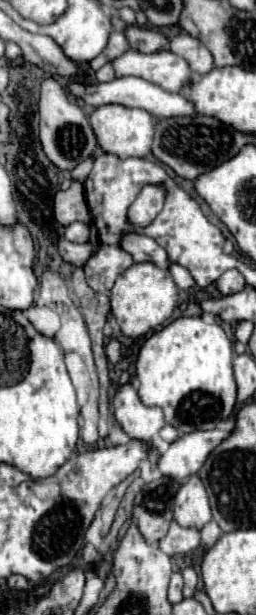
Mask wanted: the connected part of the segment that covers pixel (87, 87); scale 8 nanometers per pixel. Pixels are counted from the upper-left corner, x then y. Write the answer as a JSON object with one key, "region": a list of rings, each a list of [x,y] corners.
{"region":[[[128,76],[128,78],[116,78],[112,82],[106,82],[106,84],[82,84],[82,82],[70,82],[68,90],[82,98],[86,104],[90,106],[104,106],[104,104],[122,104],[122,106],[128,106],[128,108],[140,108],[140,110],[146,110],[148,114],[152,114],[154,118],[182,118],[182,116],[196,116],[196,108],[192,104],[192,100],[188,100],[184,94],[172,94],[172,92],[166,92],[162,90],[160,86],[156,84],[150,84],[142,78],[134,78],[134,76]]]}

